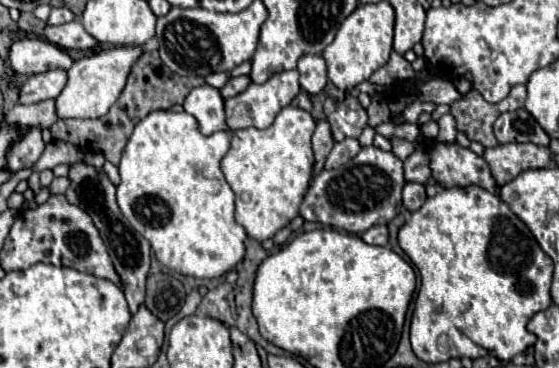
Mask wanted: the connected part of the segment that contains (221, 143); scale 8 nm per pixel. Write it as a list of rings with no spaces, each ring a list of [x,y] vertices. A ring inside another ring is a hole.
[[[154,111],[144,117],[136,125],[124,149],[118,167],[122,179],[116,187],[118,207],[130,227],[150,241],[156,259],[176,273],[198,279],[216,279],[226,275],[244,259],[246,231],[234,219],[234,193],[220,171],[220,159],[228,149],[230,135],[226,131],[204,137],[192,115],[174,111]]]

